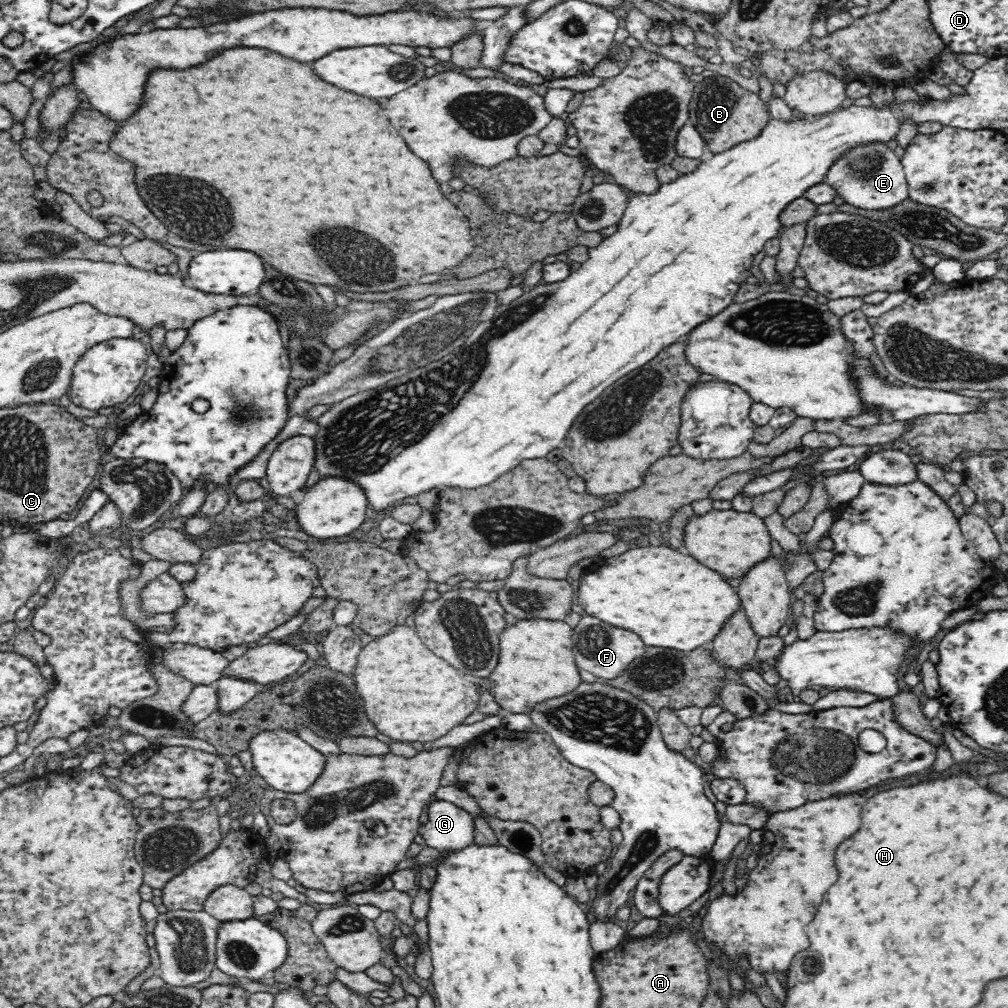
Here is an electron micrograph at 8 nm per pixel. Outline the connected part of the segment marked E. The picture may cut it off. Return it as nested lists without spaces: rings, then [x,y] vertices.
[[[876,140],[876,142],[868,142],[868,144],[858,144],[854,148],[848,148],[842,155],[830,169],[826,170],[822,183],[826,183],[836,189],[836,194],[844,200],[844,203],[850,204],[854,208],[875,211],[892,208],[903,200],[908,199],[908,183],[906,182],[903,165],[887,143]]]

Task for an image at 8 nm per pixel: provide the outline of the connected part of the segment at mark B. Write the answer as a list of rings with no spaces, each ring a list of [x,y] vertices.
[[[713,74],[704,77],[692,92],[688,123],[702,135],[704,144],[715,155],[741,142],[755,139],[769,121],[769,111],[754,92],[744,89],[729,77]]]

